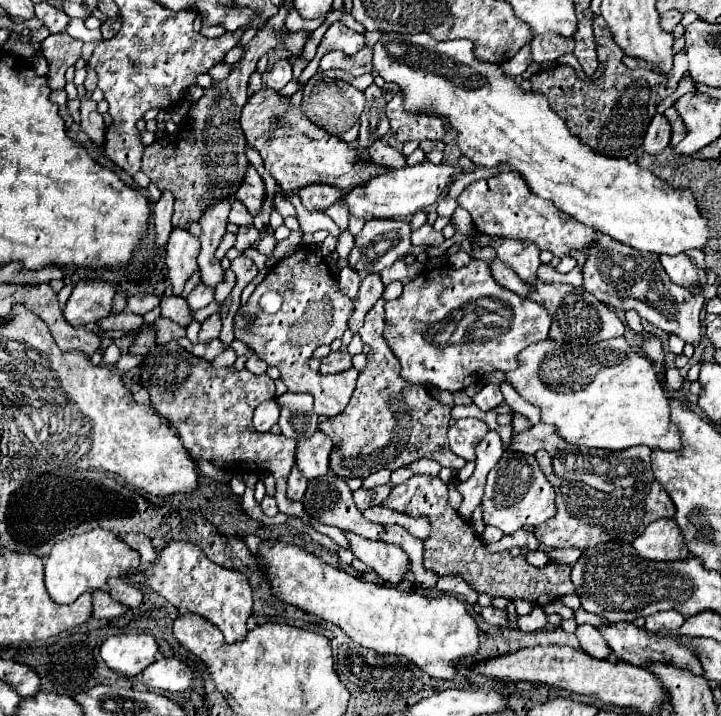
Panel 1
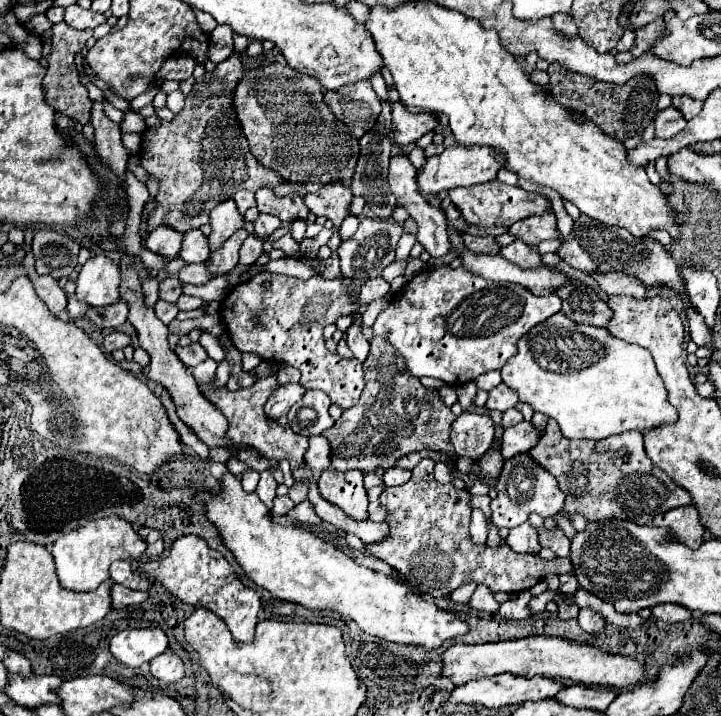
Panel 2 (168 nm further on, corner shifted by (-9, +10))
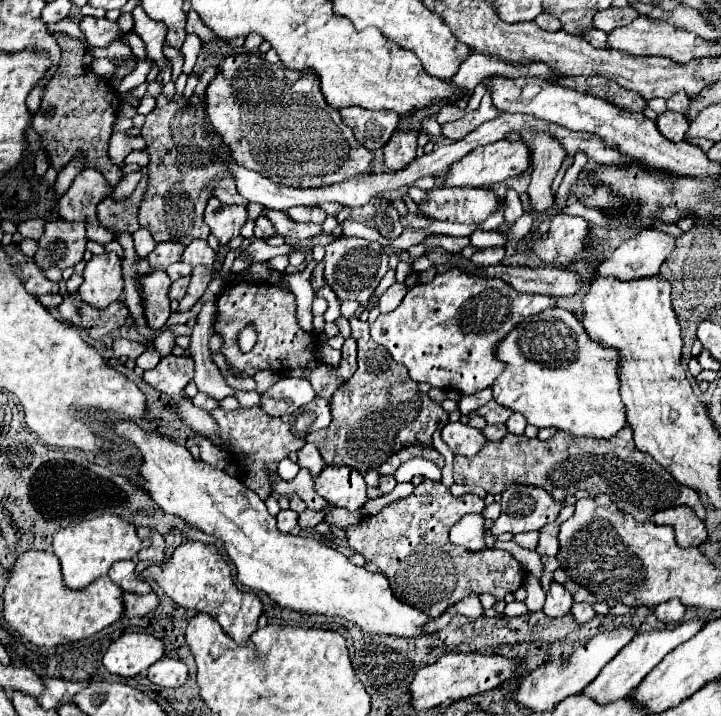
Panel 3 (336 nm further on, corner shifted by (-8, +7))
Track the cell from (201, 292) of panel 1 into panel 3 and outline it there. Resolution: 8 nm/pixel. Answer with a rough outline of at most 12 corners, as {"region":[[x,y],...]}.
{"region":[[175,262],[167,268],[173,282],[183,276],[191,276],[193,266]]}

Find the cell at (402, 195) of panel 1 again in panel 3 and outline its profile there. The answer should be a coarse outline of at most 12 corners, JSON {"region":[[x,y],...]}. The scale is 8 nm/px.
{"region":[[499,140],[449,166],[437,186],[485,186],[531,164],[523,142]]}

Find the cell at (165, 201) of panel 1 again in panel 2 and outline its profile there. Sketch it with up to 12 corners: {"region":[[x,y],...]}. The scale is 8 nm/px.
{"region":[[160,225],[146,249],[166,259],[178,257],[182,233]]}

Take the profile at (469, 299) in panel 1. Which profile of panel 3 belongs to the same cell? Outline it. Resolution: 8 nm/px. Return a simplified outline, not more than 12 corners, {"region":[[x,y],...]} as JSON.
{"region":[[449,268],[371,324],[415,382],[473,394],[555,298]]}

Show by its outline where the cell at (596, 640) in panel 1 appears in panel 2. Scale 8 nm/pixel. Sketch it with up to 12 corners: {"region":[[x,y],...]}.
{"region":[[584,607],[578,623],[586,633],[600,633],[604,617]]}

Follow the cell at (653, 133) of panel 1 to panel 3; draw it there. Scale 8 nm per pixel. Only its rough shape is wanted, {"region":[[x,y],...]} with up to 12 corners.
{"region":[[667,110],[657,118],[657,128],[667,140],[681,142],[689,120]]}

